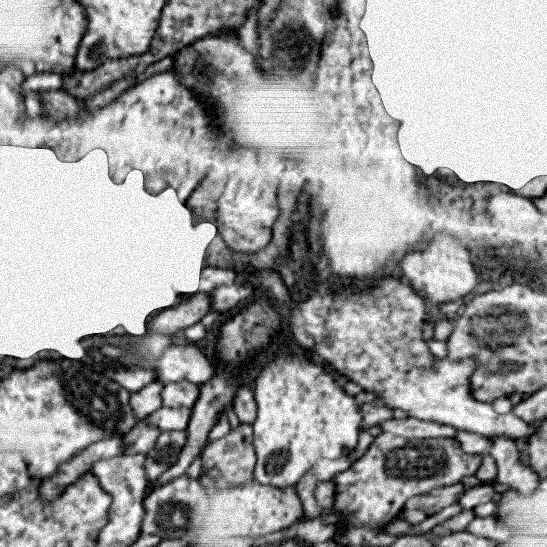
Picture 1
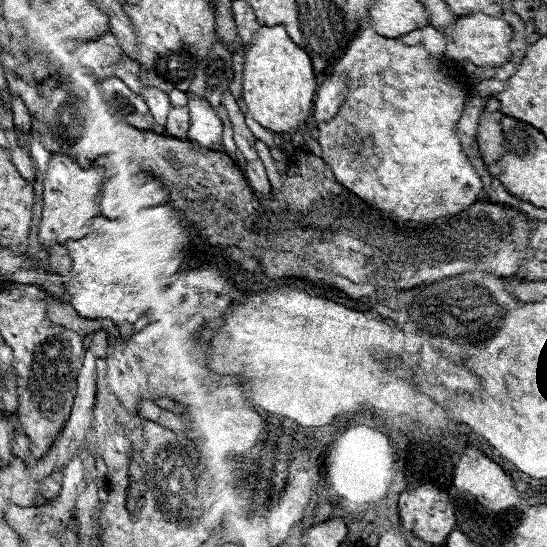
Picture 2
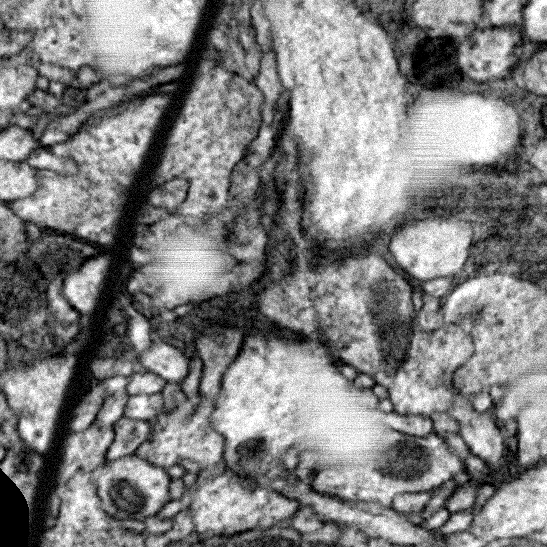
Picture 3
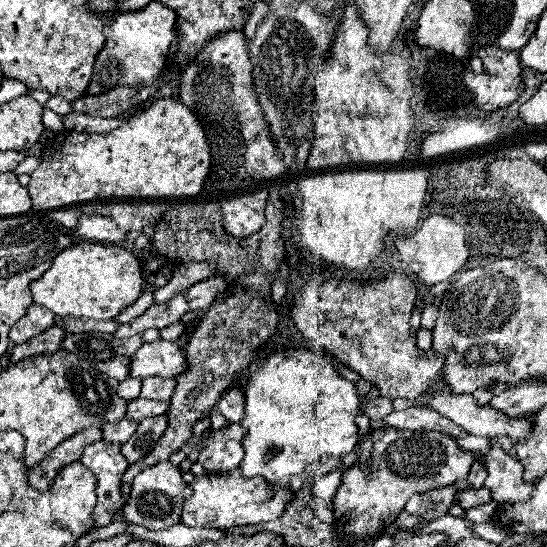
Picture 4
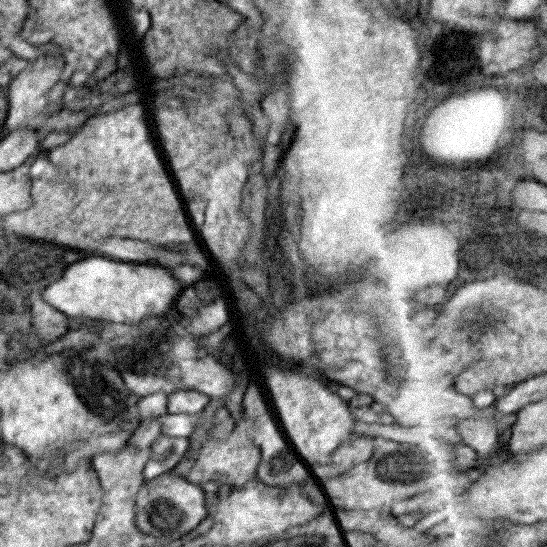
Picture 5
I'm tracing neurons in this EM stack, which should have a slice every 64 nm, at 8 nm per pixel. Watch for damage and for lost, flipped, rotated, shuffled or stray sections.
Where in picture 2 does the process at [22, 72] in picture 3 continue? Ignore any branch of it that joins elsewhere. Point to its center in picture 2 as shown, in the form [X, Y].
[482, 41]

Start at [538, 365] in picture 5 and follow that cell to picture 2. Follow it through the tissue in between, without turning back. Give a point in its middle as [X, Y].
[161, 500]

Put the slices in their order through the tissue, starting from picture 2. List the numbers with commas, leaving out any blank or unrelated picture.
2, 4, 1, 5, 3

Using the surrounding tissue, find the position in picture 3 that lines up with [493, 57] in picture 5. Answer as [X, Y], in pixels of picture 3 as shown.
[471, 63]

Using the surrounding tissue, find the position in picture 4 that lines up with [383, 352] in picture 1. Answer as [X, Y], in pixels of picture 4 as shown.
[379, 334]

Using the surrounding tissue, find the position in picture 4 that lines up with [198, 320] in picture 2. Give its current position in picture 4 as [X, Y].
[346, 305]

